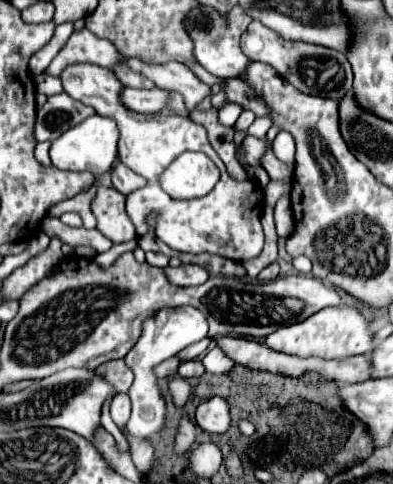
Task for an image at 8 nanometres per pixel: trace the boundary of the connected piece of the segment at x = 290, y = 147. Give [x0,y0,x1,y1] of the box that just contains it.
[272,131,295,171]

